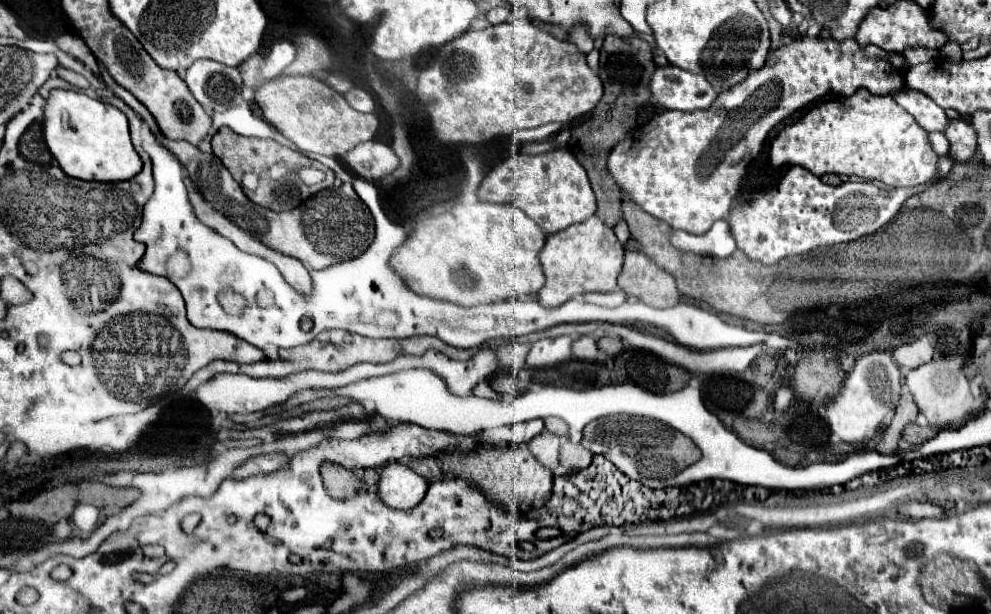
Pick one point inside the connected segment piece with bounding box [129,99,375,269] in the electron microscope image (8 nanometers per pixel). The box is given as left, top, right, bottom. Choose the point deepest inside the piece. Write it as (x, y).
(335, 225)

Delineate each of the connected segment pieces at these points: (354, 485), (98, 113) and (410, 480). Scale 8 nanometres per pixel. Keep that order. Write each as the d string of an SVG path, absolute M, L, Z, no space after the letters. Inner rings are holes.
M323 463L321 477L323 477L327 493L337 499L349 499L361 487L361 477L355 471L335 465L335 463Z
M51 91L45 107L43 135L51 155L69 177L83 181L127 181L143 169L141 157L131 143L127 117L117 107L91 99L85 93Z
M389 463L381 471L379 497L393 509L411 509L421 503L427 493L427 479L417 475L403 463Z

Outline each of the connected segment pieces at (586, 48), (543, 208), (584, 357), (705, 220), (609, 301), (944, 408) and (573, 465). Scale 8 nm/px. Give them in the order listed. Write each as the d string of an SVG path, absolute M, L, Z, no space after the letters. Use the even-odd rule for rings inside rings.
M577 23L577 25L569 31L567 41L573 43L581 53L589 53L589 51L593 49L593 39L591 39L585 23Z
M553 149L539 155L517 153L493 167L477 189L477 197L489 203L511 203L535 219L543 231L557 233L573 223L587 221L595 213L595 193L581 163L567 149Z
M579 337L573 341L573 357L581 361L599 361L601 351L597 347L597 341L593 337Z
M791 33L789 37L799 45L779 47L773 57L767 59L763 67L759 67L759 71L751 71L743 83L731 87L727 93L719 93L719 99L715 99L711 111L663 111L647 125L631 131L619 145L615 145L607 165L621 193L625 193L649 215L669 223L673 229L701 235L703 231L709 231L715 221L729 219L731 203L737 197L747 177L747 169L761 151L763 141L773 125L827 93L845 97L863 87L875 95L891 95L905 85L903 75L907 73L909 63L901 53L885 51L877 45L859 47L855 39L837 41L833 37L825 39L799 33Z
M619 289L619 291L613 291L613 293L585 293L583 299L589 301L589 303L595 303L595 305L603 305L603 307L617 307L625 301L625 293Z
M939 359L925 363L917 369L911 369L905 375L905 385L909 393L913 395L919 413L923 413L933 429L945 429L945 427L959 427L967 421L967 417L975 415L973 411L973 395L969 391L969 381L963 375L961 361L957 359L943 359L941 367L947 367L947 371L939 373ZM945 389L945 391L941 391Z
M571 441L561 443L559 461L567 469L571 469L571 471L585 469L591 463L591 459L593 459L593 453L589 449L585 449L581 443L571 443Z

